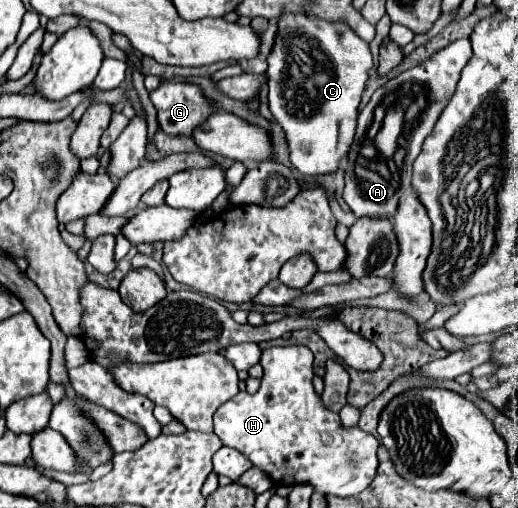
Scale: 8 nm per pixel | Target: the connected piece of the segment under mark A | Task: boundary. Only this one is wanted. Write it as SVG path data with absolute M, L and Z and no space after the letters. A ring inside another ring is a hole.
M460 38L440 52L436 52L426 62L398 74L396 78L388 80L382 88L378 88L372 100L362 108L358 116L356 138L348 154L346 164L346 188L344 200L352 208L358 218L388 218L392 220L400 196L410 190L412 180L412 162L420 154L424 138L432 132L438 116L442 114L444 106L452 98L456 84L460 80L462 68L472 58L472 44L470 38ZM376 110L384 112L384 120L380 128L372 128ZM388 116L400 120L398 134L390 132L386 126Z

